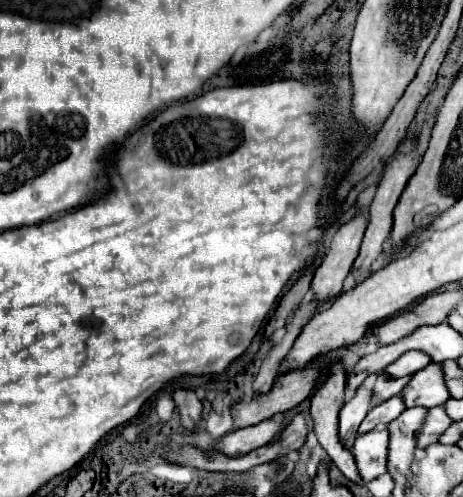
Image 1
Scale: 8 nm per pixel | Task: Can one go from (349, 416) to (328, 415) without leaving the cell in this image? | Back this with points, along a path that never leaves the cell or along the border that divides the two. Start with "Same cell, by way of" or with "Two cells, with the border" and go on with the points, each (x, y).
Two cells, with the border (345, 402), (345, 405), (342, 407), (342, 410), (339, 414), (339, 436), (341, 442), (348, 449), (351, 449)

